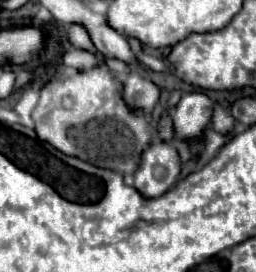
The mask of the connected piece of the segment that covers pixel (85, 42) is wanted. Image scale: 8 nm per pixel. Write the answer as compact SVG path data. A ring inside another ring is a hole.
M71 24L71 28L65 28L65 32L75 48L97 52L97 48L91 44L91 36L87 36L87 28L79 28L79 24Z

